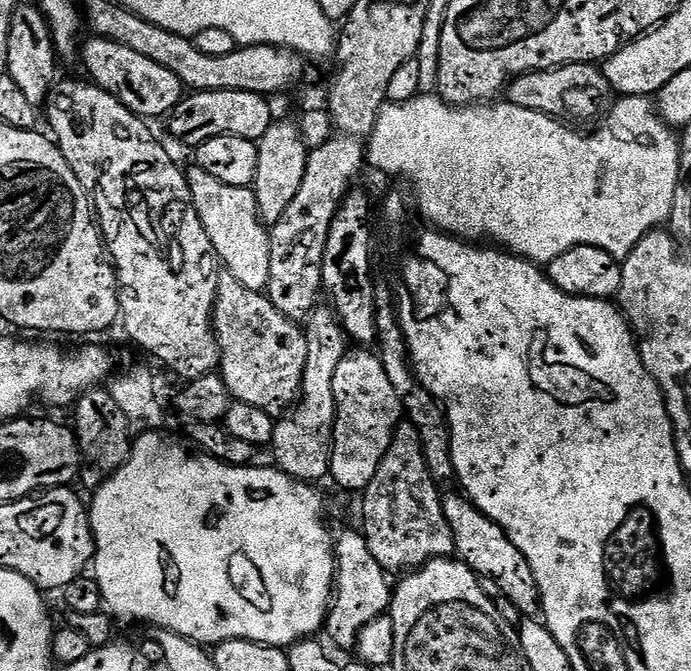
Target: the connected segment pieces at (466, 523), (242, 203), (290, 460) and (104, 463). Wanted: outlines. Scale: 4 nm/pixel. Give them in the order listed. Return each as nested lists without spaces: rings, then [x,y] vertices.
[[[463,494],[445,495],[442,505],[446,522],[454,534],[455,555],[459,560],[471,568],[477,577],[485,581],[492,580],[493,586],[524,615],[524,618],[539,617],[542,612],[540,591],[530,570],[530,562],[526,562],[522,550],[518,550],[518,546],[510,542],[510,538],[504,533],[504,528],[479,512],[476,505]]]
[[[195,166],[189,168],[186,175],[192,205],[206,230],[206,238],[210,238],[213,252],[227,275],[238,278],[246,290],[264,292],[270,282],[270,232],[260,219],[255,191],[252,188],[226,186],[226,182],[206,174],[206,170]]]
[[[317,306],[308,313],[303,325],[306,344],[306,370],[302,378],[300,395],[285,420],[276,420],[270,451],[275,467],[281,472],[301,482],[317,482],[329,475],[332,463],[332,431],[336,421],[336,403],[332,397],[334,390],[334,370],[346,354],[346,337],[336,319],[336,313],[328,306]]]
[[[97,386],[87,392],[81,392],[75,401],[75,408],[74,431],[76,439],[80,442],[82,481],[84,480],[86,487],[96,490],[127,462],[132,453],[134,432],[107,387]]]

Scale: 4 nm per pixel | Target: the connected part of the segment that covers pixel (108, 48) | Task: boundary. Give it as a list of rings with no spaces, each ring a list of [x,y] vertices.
[[[89,35],[87,39],[78,52],[79,59],[84,59],[84,68],[88,71],[87,79],[118,98],[118,102],[126,105],[134,115],[141,118],[164,118],[174,105],[184,99],[184,83],[174,74],[170,74],[166,66],[158,66],[158,62],[150,62],[150,58],[130,50],[130,46],[118,46],[118,42],[110,42],[101,36]]]

